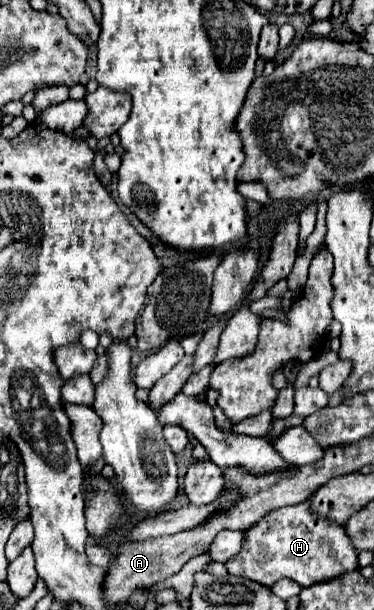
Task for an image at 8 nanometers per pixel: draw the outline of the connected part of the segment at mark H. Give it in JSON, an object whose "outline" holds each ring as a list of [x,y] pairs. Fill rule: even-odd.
{"outline":[[[308,502],[284,506],[266,514],[258,524],[246,530],[246,540],[238,556],[226,562],[234,576],[250,578],[264,586],[272,586],[280,578],[290,578],[302,588],[332,580],[344,572],[358,570],[358,554],[340,524],[328,524],[310,512]]]}

